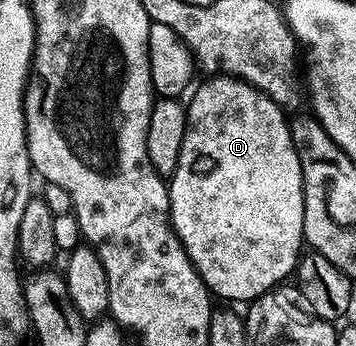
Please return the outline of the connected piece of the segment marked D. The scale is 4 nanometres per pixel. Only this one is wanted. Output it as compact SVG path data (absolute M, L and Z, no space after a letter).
M214 74L198 89L193 89L194 97L186 104L186 133L184 142L180 146L180 158L176 162L176 170L169 177L170 190L170 223L174 225L174 232L178 241L184 246L194 269L200 274L215 297L223 296L226 300L243 300L249 302L257 300L271 288L279 287L286 275L293 273L298 267L300 253L304 248L302 227L304 226L304 194L302 193L302 171L300 158L296 154L296 146L292 142L292 134L288 123L287 113L277 104L271 96L264 95L259 88L254 88L244 80L227 74Z

